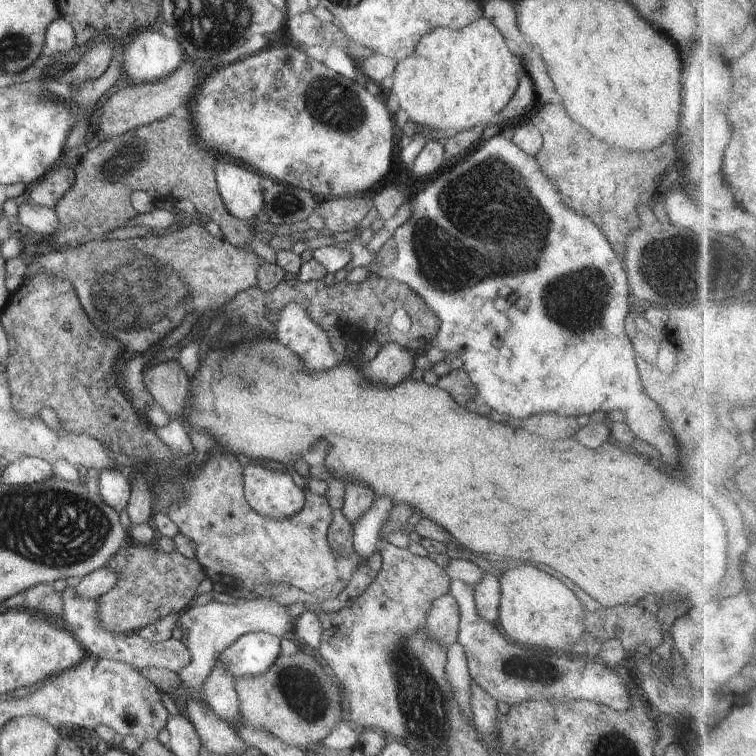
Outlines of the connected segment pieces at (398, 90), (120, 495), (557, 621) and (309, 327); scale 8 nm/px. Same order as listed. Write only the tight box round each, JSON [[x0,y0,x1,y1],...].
[[391,16,519,134],[98,469,131,514],[498,562,587,655],[275,304,341,372]]

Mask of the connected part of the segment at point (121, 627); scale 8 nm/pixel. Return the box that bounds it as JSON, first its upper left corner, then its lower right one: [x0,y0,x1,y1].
[98,543,207,634]

